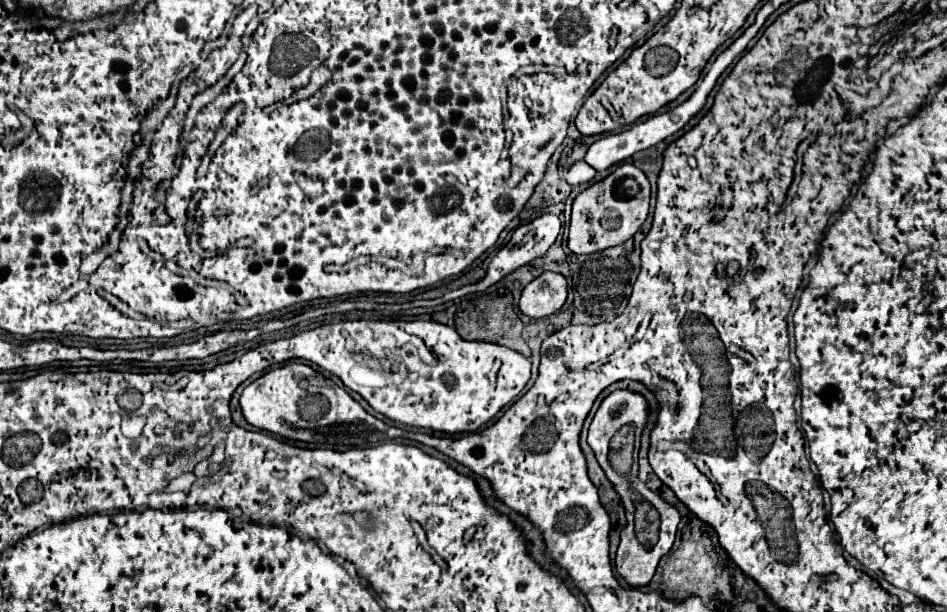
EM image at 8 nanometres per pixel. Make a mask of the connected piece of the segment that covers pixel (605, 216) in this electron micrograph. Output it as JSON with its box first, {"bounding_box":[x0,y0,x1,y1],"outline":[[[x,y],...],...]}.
{"bounding_box":[567,163,651,255],"outline":[[[631,163],[619,165],[605,179],[589,185],[573,201],[569,241],[567,241],[569,249],[577,255],[583,255],[603,251],[607,247],[615,247],[631,239],[647,219],[649,195],[651,187],[645,173]]]}

